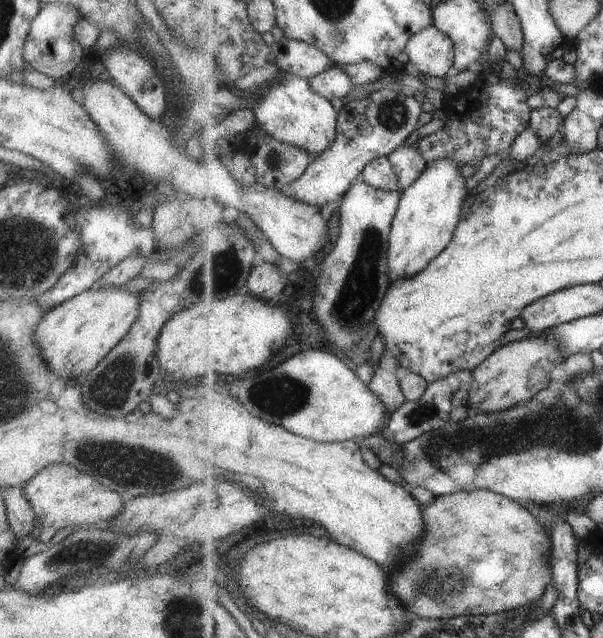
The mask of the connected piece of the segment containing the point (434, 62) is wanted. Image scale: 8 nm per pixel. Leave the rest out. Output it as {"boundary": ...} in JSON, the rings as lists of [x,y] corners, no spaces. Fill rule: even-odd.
{"boundary":[[[434,24],[412,36],[407,51],[410,62],[428,76],[446,78],[455,64],[455,42]]]}

